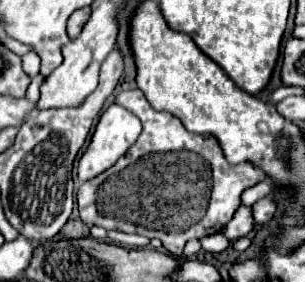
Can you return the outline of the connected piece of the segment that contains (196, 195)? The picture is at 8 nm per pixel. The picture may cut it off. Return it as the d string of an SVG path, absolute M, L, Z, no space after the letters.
M139 88L121 92L115 102L139 116L143 132L115 166L79 186L77 206L85 224L159 238L167 252L181 256L187 240L221 232L241 206L241 194L267 178L251 162L247 168L229 164L213 136L191 134L177 116L153 110Z

